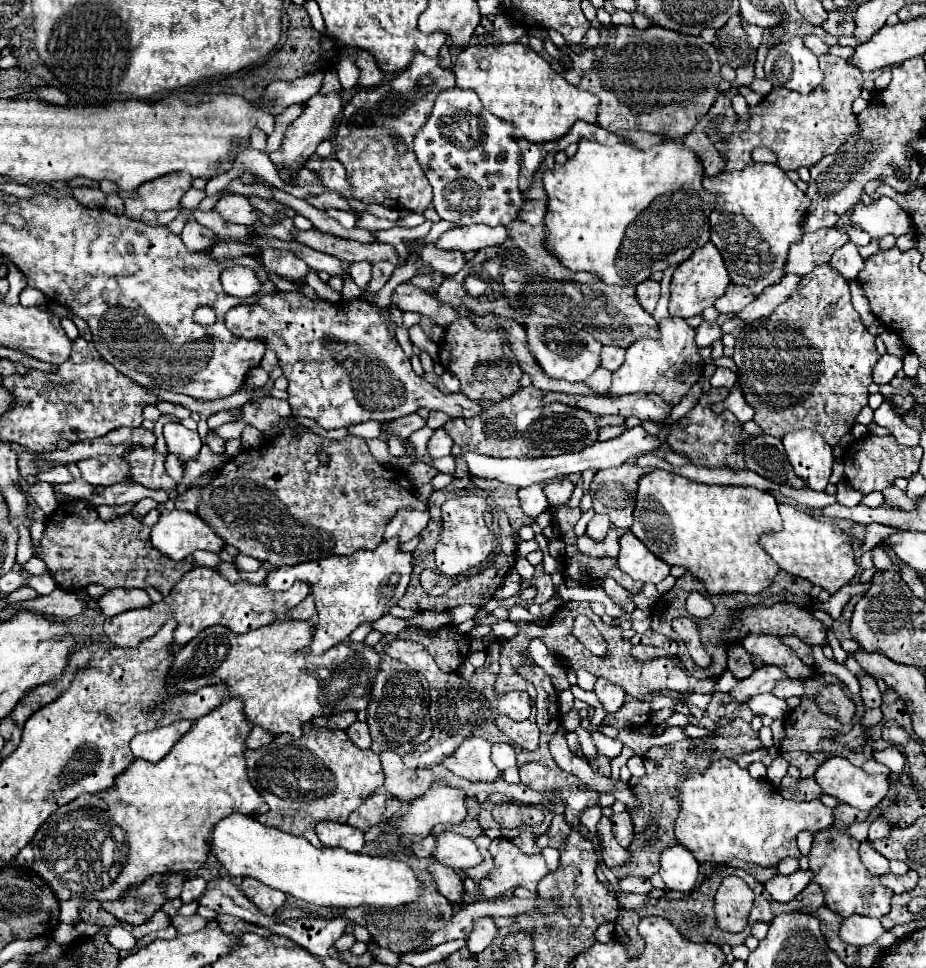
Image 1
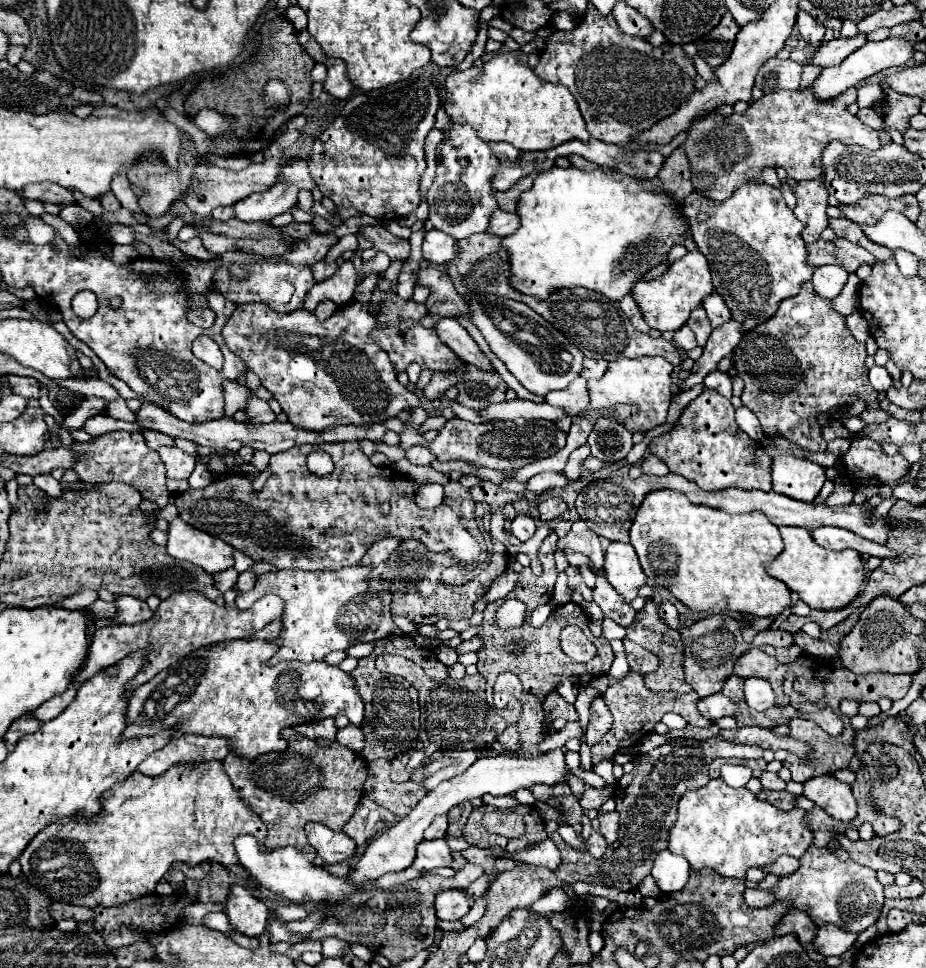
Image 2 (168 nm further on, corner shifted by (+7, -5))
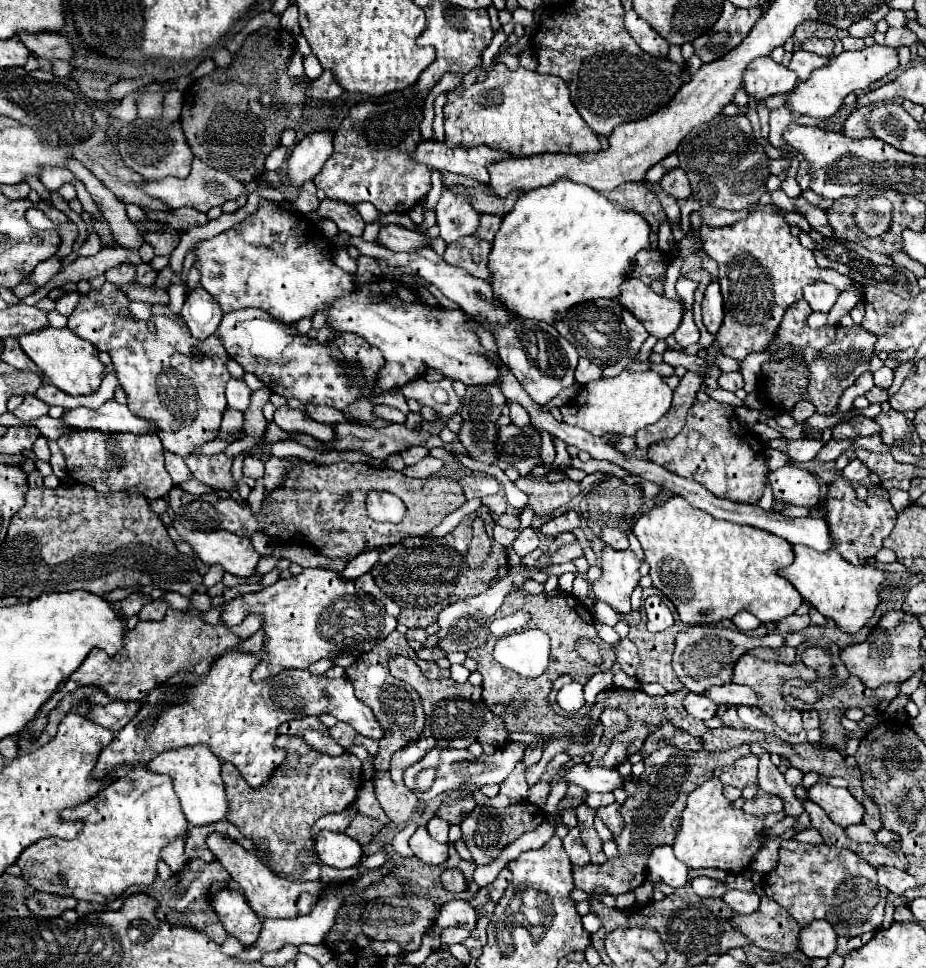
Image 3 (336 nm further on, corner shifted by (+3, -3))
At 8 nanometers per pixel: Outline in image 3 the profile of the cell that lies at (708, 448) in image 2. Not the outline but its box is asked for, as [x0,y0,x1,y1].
[648,399,768,505]

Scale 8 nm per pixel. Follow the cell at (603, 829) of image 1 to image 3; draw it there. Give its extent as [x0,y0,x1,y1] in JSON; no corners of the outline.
[576,803,606,865]

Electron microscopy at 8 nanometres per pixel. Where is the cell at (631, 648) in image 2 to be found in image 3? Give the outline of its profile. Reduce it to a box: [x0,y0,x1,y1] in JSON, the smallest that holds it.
[614,639,640,677]

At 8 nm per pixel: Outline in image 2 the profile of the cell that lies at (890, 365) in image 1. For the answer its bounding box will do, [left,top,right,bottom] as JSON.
[870,365,892,393]

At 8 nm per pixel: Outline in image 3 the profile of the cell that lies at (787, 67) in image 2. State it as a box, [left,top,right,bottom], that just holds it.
[744,57,796,99]

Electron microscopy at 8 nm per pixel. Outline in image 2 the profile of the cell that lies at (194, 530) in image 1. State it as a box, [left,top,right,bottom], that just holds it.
[166,517,234,573]

